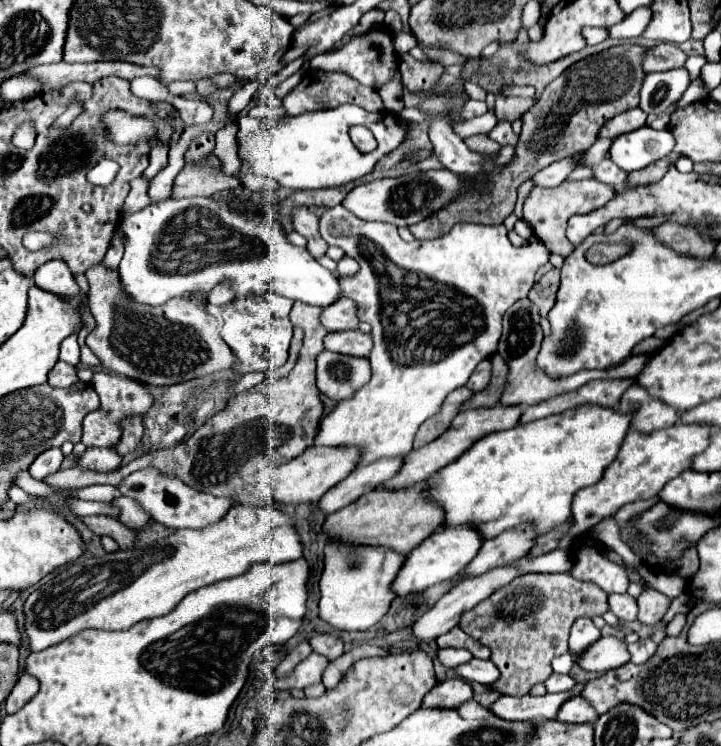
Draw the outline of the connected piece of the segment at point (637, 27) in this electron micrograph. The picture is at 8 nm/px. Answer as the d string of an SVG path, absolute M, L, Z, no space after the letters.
M645 6L637 8L621 24L615 24L615 26L607 28L609 38L621 38L621 40L637 38L643 32L643 28L647 26L649 20L651 20L651 10L645 8Z

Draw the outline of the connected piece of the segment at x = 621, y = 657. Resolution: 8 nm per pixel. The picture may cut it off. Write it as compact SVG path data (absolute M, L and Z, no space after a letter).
M603 636L599 638L581 658L577 658L577 664L589 672L607 672L617 666L623 666L629 662L629 652L625 642L613 638L613 636Z

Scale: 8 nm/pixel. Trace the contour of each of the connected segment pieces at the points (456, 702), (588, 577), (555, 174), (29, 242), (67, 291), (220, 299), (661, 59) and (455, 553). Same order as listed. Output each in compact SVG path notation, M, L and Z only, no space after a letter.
M449 678L439 682L425 694L421 708L457 708L471 698L473 698L473 690L465 680Z
M593 534L575 540L571 576L583 582L593 582L607 594L625 593L629 586L625 568L605 556L601 542Z
M577 156L563 158L563 160L559 160L559 162L553 162L551 166L543 168L541 172L537 172L537 174L531 178L533 184L543 186L543 188L559 186L559 184L569 176L569 172L575 168L575 160L573 160L573 158L577 158Z
M27 232L23 236L23 246L27 250L31 250L31 252L37 252L41 248L49 248L49 246L53 246L57 242L59 242L59 238L55 234L51 234L51 232Z
M51 260L47 264L43 264L35 276L35 286L45 290L45 292L53 292L55 296L65 296L65 300L69 300L69 304L77 306L79 300L77 300L77 292L79 292L79 286L73 278L73 274L69 272L69 268L65 266L65 262L61 260Z
M223 282L223 284L219 284L213 288L208 296L208 302L211 304L225 304L234 298L235 293L231 290L231 284Z
M661 42L657 46L647 48L647 52L645 52L643 60L641 60L641 68L643 68L645 74L665 72L665 70L681 68L685 64L685 60L687 60L687 56L679 46Z
M459 526L459 528L441 528L429 536L429 540L423 540L403 562L403 568L399 570L397 578L393 580L393 592L397 598L405 598L409 594L421 594L425 588L439 584L443 580L455 578L479 552L481 548L481 534L477 528L471 526Z

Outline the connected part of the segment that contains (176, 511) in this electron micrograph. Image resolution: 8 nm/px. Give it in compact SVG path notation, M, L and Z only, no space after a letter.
M143 468L127 478L117 486L117 490L127 496L137 500L143 512L151 516L153 522L159 522L169 528L203 528L207 524L213 524L225 516L225 512L231 508L231 500L219 498L219 496L209 496L203 492L197 492L189 488L185 482L177 480L177 476L161 474L155 468Z

